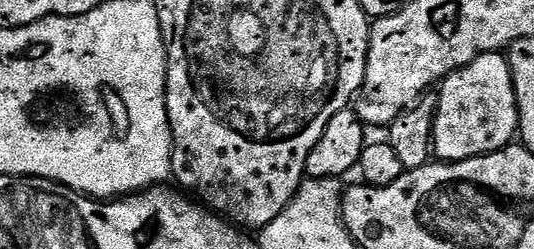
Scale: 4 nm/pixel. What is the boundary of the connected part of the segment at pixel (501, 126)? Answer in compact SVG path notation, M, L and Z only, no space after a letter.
M493 51L476 57L466 67L454 71L437 88L438 112L434 118L433 154L443 163L455 163L477 155L487 155L511 146L518 135L518 102L510 72L510 61L505 54Z

